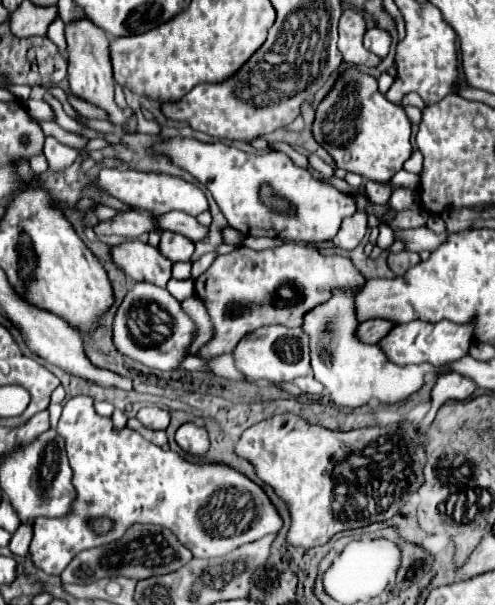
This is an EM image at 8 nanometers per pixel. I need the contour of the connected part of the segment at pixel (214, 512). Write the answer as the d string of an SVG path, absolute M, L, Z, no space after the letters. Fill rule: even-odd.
M71 398L65 402L63 414L57 424L57 434L65 438L65 450L73 468L73 486L77 490L77 498L69 516L59 520L37 518L37 522L33 524L29 560L35 568L47 574L61 574L75 554L79 554L85 548L97 548L119 540L133 524L155 524L171 530L177 536L177 540L193 552L195 558L225 556L247 542L255 542L267 534L277 534L283 524L265 492L243 474L221 464L189 462L181 458L177 452L161 450L159 446L147 442L141 434L129 428L117 430L109 418L103 418L93 410L91 398ZM95 516L111 518L115 522L113 530L105 536L97 536L95 532L91 532L89 520Z

